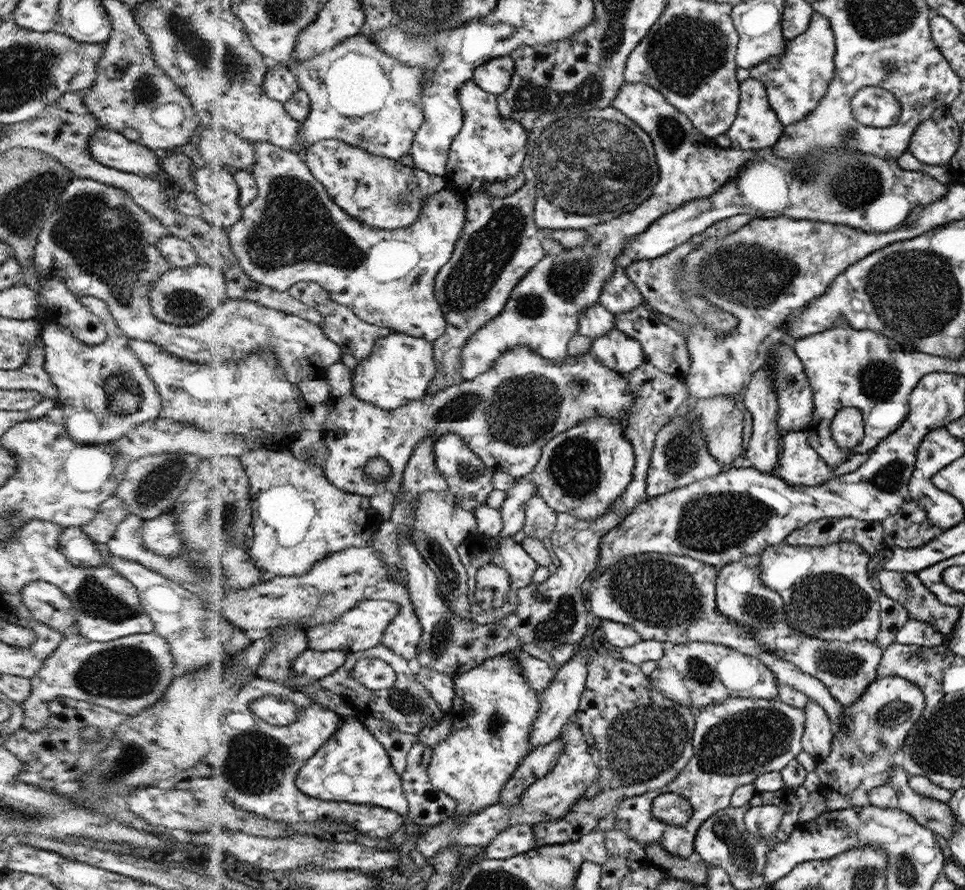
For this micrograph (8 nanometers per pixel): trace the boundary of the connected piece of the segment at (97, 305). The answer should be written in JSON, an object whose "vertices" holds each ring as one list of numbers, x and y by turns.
{"vertices":[[80,296,78,298,83,306,98,316,107,331,106,341,92,346,81,342,72,335,72,332,68,331,68,328,56,321,48,322,48,324,43,323,41,340,45,351,45,370,57,388,57,405,64,411,65,426,71,440,84,446,102,446,125,438,132,428,158,417,162,408,162,398,148,377,145,367,140,363,140,359,134,354,134,342,130,342,130,339,115,324,108,305,94,296]]}

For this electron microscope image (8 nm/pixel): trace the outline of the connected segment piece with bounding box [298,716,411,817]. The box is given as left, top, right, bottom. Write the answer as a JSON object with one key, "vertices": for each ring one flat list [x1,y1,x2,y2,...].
{"vertices":[[344,717,340,730,300,771,299,788,321,800,371,804,394,810,408,817,411,802,405,792,403,776,396,770,391,753,361,717]]}

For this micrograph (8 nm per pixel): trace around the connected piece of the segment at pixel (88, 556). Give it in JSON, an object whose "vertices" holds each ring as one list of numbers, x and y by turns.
{"vertices":[[82,527,64,528,58,542,68,562,78,568,94,568,104,564,96,543,82,530]]}

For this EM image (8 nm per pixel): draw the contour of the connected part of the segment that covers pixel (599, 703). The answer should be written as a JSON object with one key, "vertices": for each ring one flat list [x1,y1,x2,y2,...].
{"vertices":[[593,652,588,658,587,680,574,719,583,727,583,735,590,745,591,756,602,773,598,779,602,790,593,798,580,798,566,816,534,825,539,846,577,842,588,832,594,831,597,821,613,814,624,800,662,790,675,780,694,754,692,736,696,718,697,711,664,697,663,693,652,685,651,678,644,674,639,664,625,661,622,657,612,657,608,652]]}

